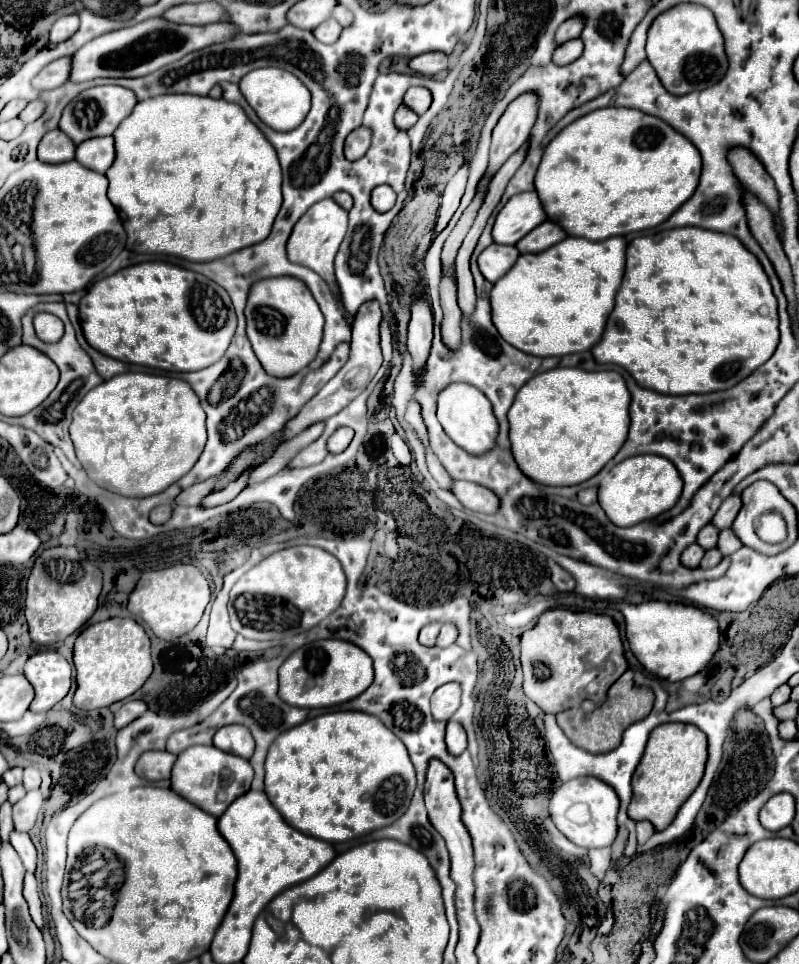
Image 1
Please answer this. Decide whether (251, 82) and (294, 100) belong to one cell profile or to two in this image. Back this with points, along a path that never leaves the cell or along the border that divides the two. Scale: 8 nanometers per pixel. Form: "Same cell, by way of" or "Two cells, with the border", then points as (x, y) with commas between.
Same cell, by way of (273, 96)

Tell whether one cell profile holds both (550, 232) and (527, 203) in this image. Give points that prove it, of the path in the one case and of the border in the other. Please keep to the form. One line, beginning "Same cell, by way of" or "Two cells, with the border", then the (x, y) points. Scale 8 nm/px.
Two cells, with the border (516, 246), (516, 243), (522, 237), (525, 237), (532, 229), (535, 229), (540, 223), (547, 220)

